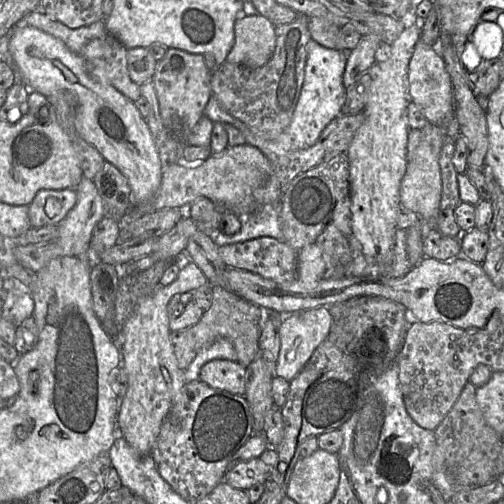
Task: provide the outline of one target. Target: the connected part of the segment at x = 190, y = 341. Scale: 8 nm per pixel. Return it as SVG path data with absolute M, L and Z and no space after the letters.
M221 286L212 287L213 300L200 320L193 326L170 332L174 354L179 368L185 370L195 356L217 339L227 338L233 344L237 361L245 368L259 355L259 336L264 320L264 310L235 292Z

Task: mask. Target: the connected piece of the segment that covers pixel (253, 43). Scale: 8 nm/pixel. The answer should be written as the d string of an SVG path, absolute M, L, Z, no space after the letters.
M237 12L234 23L234 44L226 61L257 68L265 65L275 50L275 26L260 14Z

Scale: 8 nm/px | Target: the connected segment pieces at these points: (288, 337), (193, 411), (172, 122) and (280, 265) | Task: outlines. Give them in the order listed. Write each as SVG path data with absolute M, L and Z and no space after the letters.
M317 307L294 314L281 315L284 315L284 320L279 329L280 350L275 375L290 382L303 369L314 350L328 336L332 325L332 317L327 307Z
M198 379L186 382L176 395L151 455L172 489L195 503L224 481L232 456L253 433L253 415L244 395L213 388Z
M168 48L165 55L157 62L152 81L163 124L172 137L185 143L181 146L178 161L181 161L183 149L188 145L188 138L204 115L204 109L212 95L210 86L212 72L206 67L203 54L190 53L177 48Z
M259 237L218 247L227 267L246 270L278 283L297 279L297 251L284 241Z

